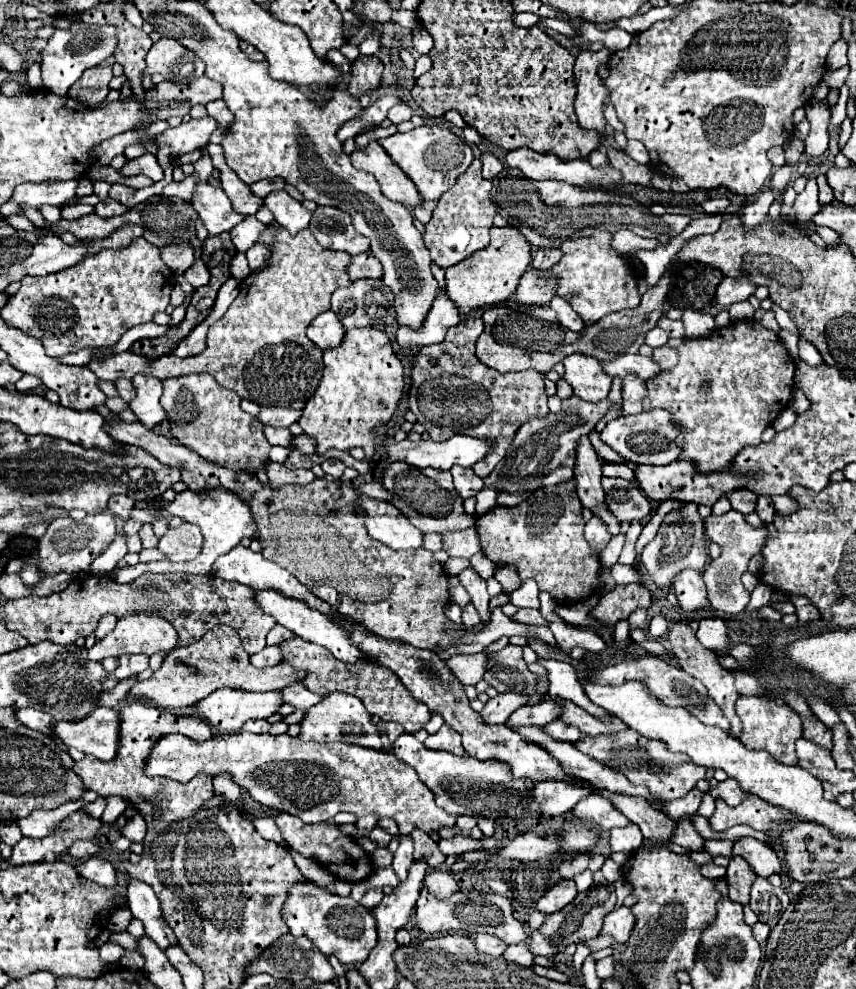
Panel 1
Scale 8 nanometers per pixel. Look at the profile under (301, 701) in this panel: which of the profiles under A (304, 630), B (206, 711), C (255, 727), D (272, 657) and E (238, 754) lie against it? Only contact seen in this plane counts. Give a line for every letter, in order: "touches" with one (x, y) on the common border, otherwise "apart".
A: apart
B: touches (281, 696)
C: apart
D: apart
E: apart

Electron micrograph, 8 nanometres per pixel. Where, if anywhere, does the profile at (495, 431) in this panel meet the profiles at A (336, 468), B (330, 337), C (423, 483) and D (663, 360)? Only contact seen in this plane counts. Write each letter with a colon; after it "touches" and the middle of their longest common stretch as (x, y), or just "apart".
A: apart
B: apart
C: apart
D: apart

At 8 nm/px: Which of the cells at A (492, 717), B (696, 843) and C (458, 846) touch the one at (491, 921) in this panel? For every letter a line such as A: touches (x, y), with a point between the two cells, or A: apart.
A: apart
B: apart
C: apart

